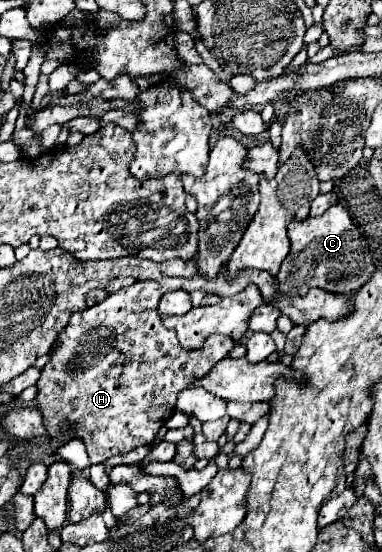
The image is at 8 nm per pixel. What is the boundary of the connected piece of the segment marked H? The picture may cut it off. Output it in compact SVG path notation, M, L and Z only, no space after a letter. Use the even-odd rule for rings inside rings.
M222 268L214 280L198 272L192 278L176 278L174 276L174 278L162 278L162 280L134 282L130 288L106 296L102 302L86 308L84 312L74 313L68 326L64 328L64 332L60 332L58 338L62 344L58 348L54 348L50 362L44 366L42 376L36 382L36 386L38 386L36 408L40 408L40 412L44 416L44 426L46 426L48 438L50 440L80 438L86 444L86 450L88 450L92 464L104 464L112 456L122 456L138 446L154 444L160 426L174 414L178 394L184 388L188 388L196 378L204 376L218 360L222 360L234 344L232 338L212 334L204 342L204 348L196 348L196 350L180 348L176 332L168 330L162 324L162 316L158 312L160 296L168 290L181 288L189 293L204 290L220 294L224 298L224 296L234 296L236 292L244 290L248 284L256 284L268 304L274 304L274 298L278 298L278 310L284 316L288 316L294 324L308 324L318 318L336 320L336 318L344 316L344 312L348 312L348 296L346 294L332 294L332 292L324 292L320 288L310 288L308 294L290 298L280 292L278 280L264 270L240 270L230 282L228 282L226 268ZM168 404L170 404L170 412L162 412ZM64 422L70 422L68 430L62 430Z

